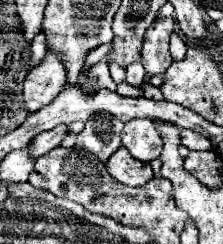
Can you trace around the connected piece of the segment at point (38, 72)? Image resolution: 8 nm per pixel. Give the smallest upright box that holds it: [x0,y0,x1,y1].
[24,50,66,112]

